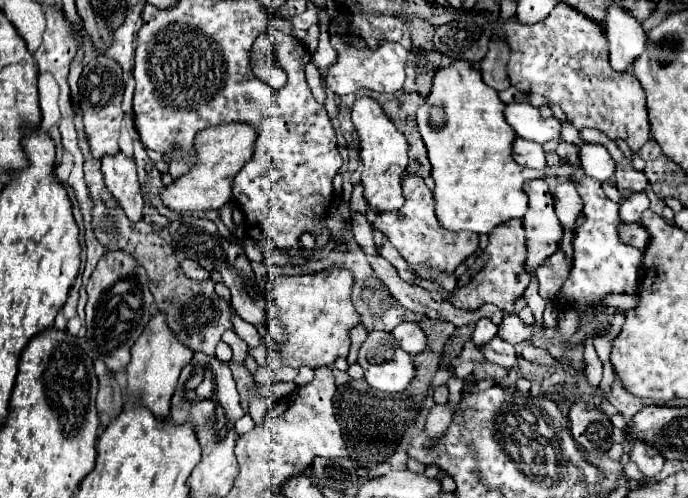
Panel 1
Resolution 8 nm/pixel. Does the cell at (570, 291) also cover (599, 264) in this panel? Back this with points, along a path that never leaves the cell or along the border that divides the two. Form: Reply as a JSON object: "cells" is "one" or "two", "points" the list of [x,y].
{"cells":"one","points":[[592,282]]}

